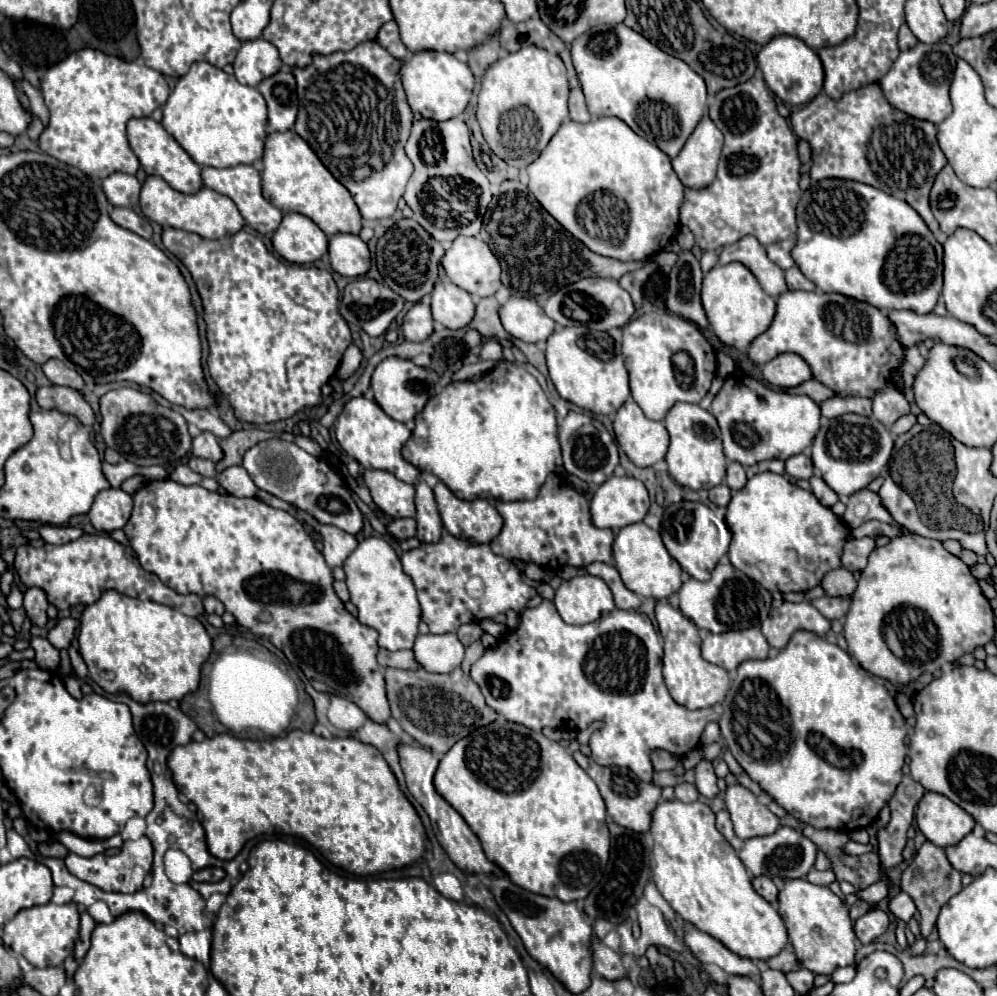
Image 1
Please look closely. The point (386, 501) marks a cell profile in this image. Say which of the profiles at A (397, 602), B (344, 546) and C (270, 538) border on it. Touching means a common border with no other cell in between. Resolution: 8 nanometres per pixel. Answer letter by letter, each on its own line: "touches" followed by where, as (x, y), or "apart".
A: apart
B: apart
C: apart

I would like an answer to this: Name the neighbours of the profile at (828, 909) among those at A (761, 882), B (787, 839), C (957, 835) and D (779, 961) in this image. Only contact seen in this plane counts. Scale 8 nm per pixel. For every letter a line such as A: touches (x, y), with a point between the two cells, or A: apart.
A: touches (777, 895)
B: touches (791, 878)
C: apart
D: touches (795, 954)

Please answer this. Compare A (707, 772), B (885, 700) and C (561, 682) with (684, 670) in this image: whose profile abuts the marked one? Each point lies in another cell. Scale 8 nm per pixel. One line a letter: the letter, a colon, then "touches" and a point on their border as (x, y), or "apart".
A: apart
B: touches (727, 691)
C: touches (690, 708)

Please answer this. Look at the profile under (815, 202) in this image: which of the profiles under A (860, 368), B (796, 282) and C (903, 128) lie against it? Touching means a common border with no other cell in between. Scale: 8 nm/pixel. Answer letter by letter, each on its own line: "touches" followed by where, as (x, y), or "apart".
A: touches (852, 298)
B: touches (806, 276)
C: touches (887, 194)

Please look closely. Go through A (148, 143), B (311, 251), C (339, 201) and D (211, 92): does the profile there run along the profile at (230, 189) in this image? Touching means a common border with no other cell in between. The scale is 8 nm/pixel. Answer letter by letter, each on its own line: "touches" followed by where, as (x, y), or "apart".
A: touches (201, 176)
B: touches (278, 226)
C: touches (265, 197)
D: touches (228, 166)

